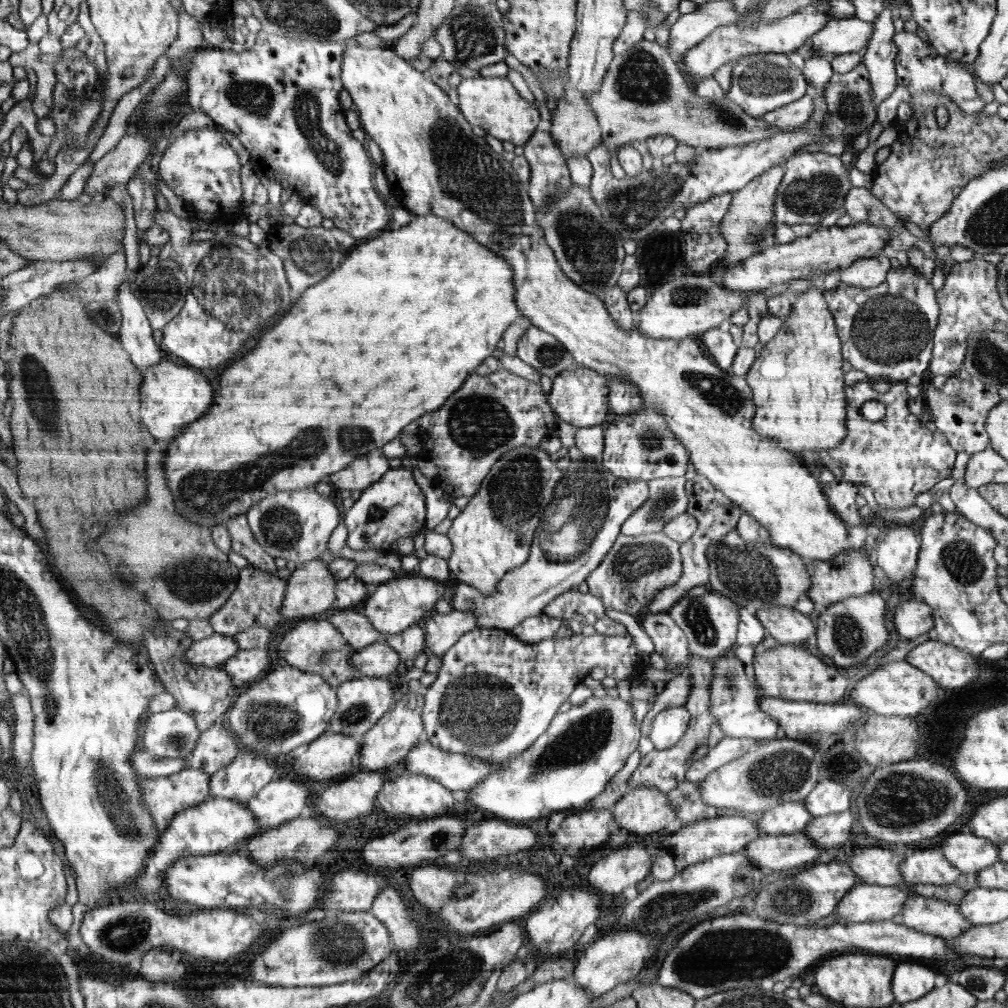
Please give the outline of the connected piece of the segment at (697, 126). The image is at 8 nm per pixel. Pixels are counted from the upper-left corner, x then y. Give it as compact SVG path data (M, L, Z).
M645 39L613 58L601 90L596 94L586 94L586 101L600 121L604 135L602 142L610 158L622 146L661 135L672 136L677 145L691 146L700 152L758 143L769 140L778 132L789 131L770 127L764 119L750 116L726 96L722 101L701 97L683 73L682 64L674 61L656 41Z

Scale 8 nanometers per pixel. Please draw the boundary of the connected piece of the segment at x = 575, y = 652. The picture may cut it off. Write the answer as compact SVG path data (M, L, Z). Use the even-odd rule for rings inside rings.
M475 629L471 632L466 632L459 640L449 648L446 654L441 656L442 668L438 670L436 681L425 689L425 710L424 710L424 724L425 731L429 734L428 740L430 743L446 752L454 752L458 754L468 754L470 756L478 756L480 760L488 760L494 764L507 764L514 757L524 752L527 748L533 746L541 735L544 735L548 730L548 724L553 722L556 718L558 708L562 706L562 702L568 700L570 692L574 690L574 686L578 682L583 682L586 674L590 674L592 668L604 668L606 676L611 676L615 680L624 680L628 678L628 674L632 672L632 666L636 662L636 646L630 634L626 636L604 636L602 634L594 634L593 636L584 636L580 632L570 636L570 638L550 638L541 641L538 644L526 644L524 641L517 640L511 632L497 629Z

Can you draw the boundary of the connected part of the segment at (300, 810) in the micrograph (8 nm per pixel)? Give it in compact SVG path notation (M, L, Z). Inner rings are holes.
M296 776L285 777L274 780L246 803L257 817L263 833L304 815L308 796L309 787L302 780L298 782Z

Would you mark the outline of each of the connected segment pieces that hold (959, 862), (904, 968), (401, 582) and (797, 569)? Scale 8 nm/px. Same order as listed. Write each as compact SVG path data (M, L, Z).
M968 833L950 834L941 846L944 858L962 873L978 872L998 861L1000 848L982 836Z
M898 964L892 980L895 1001L905 1003L918 1000L935 988L937 973L927 966Z
M407 574L402 577L392 578L390 581L379 584L376 591L369 593L364 600L364 614L367 622L380 634L383 635L381 642L397 636L400 632L417 625L422 616L428 612L434 612L435 604L445 593L443 582L432 578L426 578L422 574Z
M737 528L706 550L709 584L713 592L730 597L740 607L757 611L770 605L794 607L800 596L808 596L811 586L806 561L768 541L744 541Z

